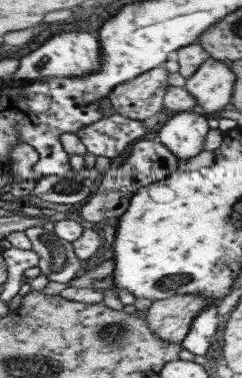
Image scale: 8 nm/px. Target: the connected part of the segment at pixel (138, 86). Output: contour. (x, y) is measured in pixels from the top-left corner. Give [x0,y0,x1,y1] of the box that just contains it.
[107,65,169,121]

